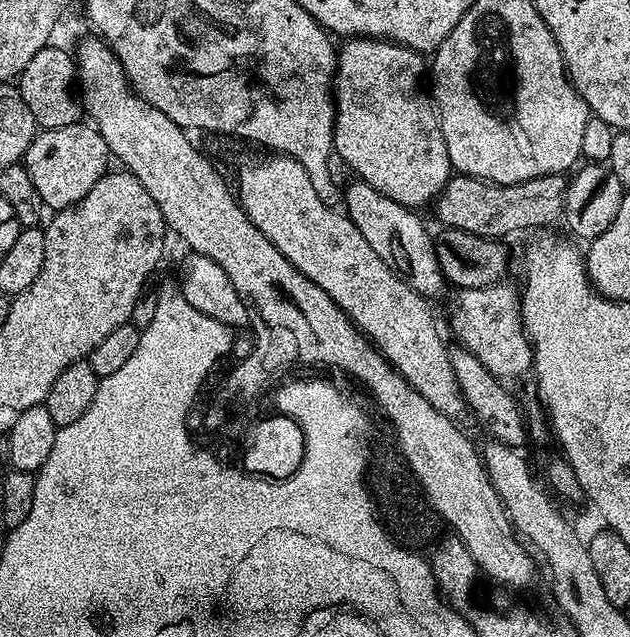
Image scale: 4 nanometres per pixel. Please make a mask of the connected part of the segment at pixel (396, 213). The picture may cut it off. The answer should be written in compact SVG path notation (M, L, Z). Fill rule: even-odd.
M356 179L354 183L345 188L345 214L353 226L357 226L365 242L373 246L377 258L381 258L381 262L385 262L385 266L396 272L413 291L420 292L424 298L437 295L445 288L443 271L437 262L432 233L427 233L420 213L416 209L401 206L401 202L393 202L393 198L385 198L385 194L373 190L373 186L363 180Z

